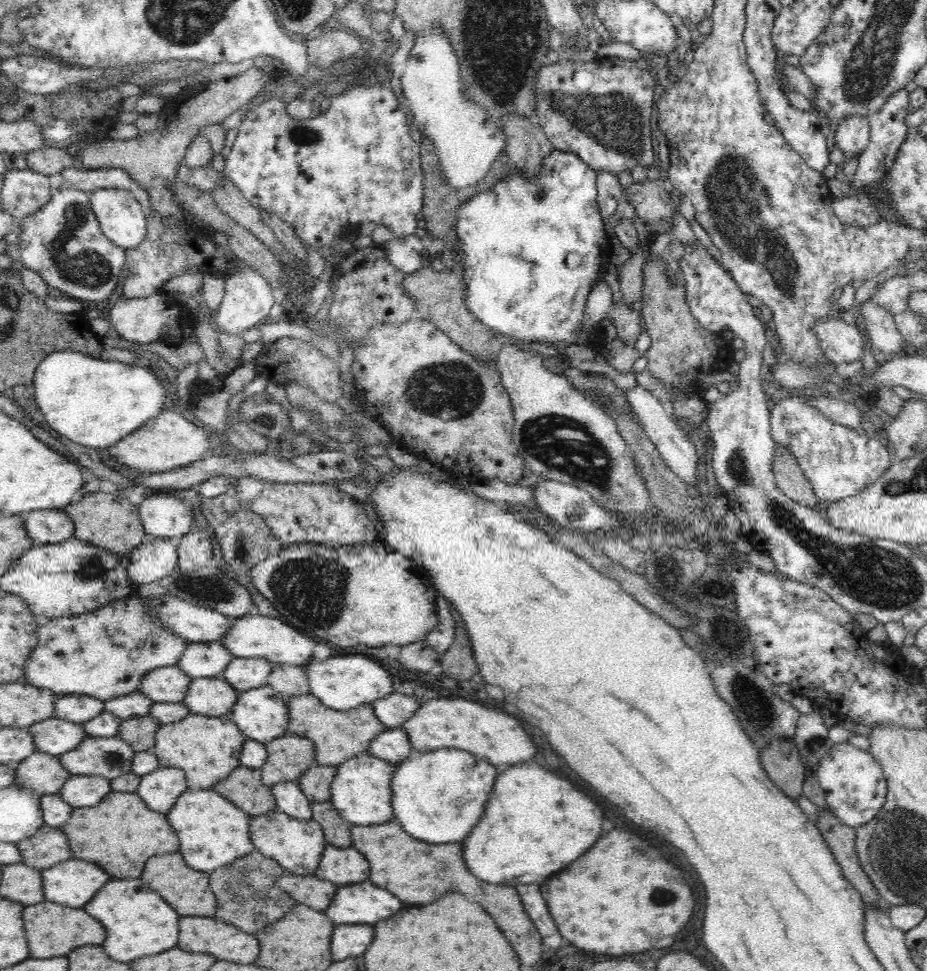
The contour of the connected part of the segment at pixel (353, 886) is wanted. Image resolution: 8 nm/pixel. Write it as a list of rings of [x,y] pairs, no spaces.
[[[370,879],[339,885],[331,904],[322,912],[338,924],[374,924],[402,910],[402,902],[388,890],[376,888]]]

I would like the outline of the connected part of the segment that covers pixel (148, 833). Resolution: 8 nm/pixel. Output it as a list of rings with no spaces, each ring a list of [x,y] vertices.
[[[111,790],[94,806],[73,808],[70,818],[58,829],[66,836],[73,858],[96,862],[114,878],[138,878],[150,856],[178,852],[180,844],[166,815],[152,812],[137,792]]]

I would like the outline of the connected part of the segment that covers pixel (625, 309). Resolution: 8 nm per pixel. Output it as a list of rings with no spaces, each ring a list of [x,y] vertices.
[[[624,301],[613,303],[605,318],[613,320],[617,336],[630,345],[635,344],[638,335],[644,329],[641,312],[630,309]]]

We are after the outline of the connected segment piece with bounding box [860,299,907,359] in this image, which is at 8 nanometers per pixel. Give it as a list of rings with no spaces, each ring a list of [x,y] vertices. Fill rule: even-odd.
[[[867,299],[860,305],[860,312],[862,318],[864,318],[865,326],[873,346],[881,350],[888,359],[892,352],[900,354],[904,346],[907,345],[907,342],[903,334],[900,334],[900,331],[897,329],[893,314],[884,309],[884,307],[874,303],[874,301],[870,301],[870,299]]]

